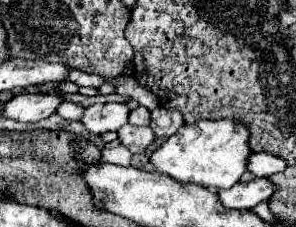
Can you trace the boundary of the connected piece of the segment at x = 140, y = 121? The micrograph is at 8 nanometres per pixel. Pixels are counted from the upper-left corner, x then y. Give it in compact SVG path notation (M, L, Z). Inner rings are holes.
M137 106L135 110L131 110L131 114L129 114L129 124L147 126L147 124L149 124L149 110L147 110L145 106Z

